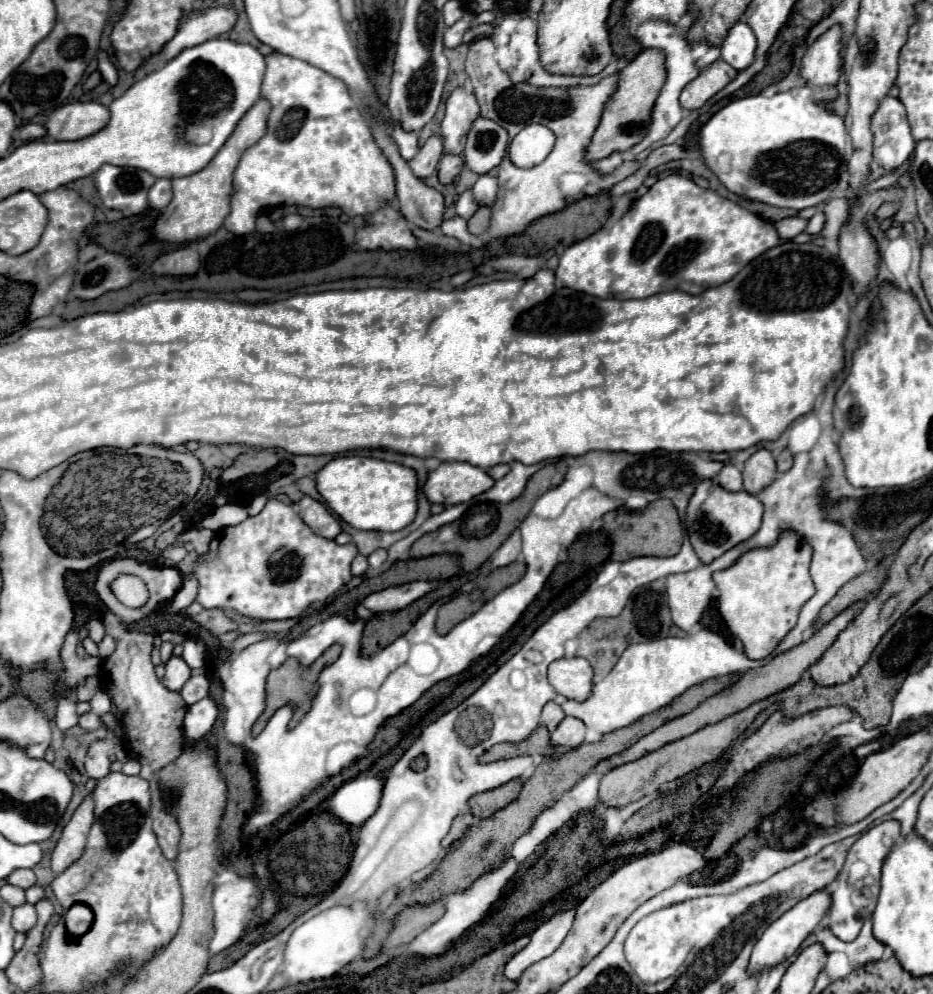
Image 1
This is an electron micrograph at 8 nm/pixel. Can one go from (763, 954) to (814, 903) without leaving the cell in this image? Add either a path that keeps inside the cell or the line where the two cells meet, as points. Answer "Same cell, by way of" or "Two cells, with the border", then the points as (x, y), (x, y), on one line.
Same cell, by way of (786, 921)

